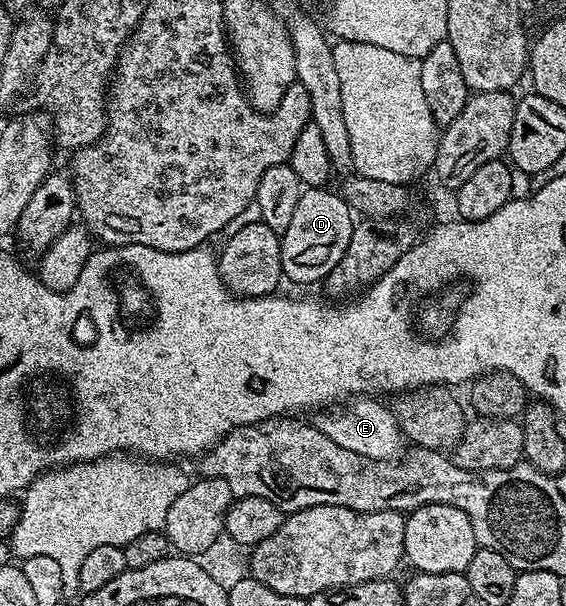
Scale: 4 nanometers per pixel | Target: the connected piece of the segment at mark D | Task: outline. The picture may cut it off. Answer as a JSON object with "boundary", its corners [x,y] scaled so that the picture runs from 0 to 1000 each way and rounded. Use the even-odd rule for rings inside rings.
{"boundary":[[[541,310],[530,323],[530,337],[523,337],[523,351],[509,370],[505,381],[495,389],[498,401],[498,449],[507,460],[519,465],[567,467],[601,436],[608,416],[615,409],[615,396],[622,396],[627,355],[622,342],[604,328],[602,318],[583,315],[583,310]]]}

